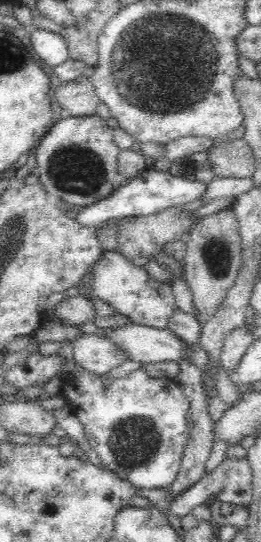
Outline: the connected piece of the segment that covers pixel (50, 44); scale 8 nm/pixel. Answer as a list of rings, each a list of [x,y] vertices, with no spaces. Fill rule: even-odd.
[[[37,27],[30,34],[30,49],[40,63],[54,68],[68,58],[66,41],[59,34]]]

